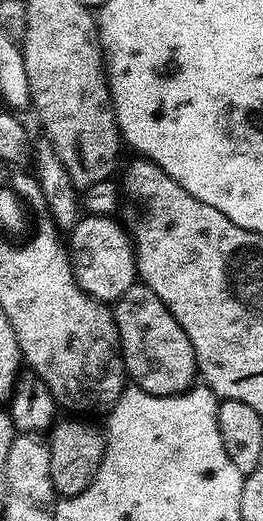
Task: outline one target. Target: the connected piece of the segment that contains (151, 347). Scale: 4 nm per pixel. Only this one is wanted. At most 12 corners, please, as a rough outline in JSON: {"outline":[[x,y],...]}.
{"outline":[[142,282],[114,301],[130,383],[176,396],[195,351]]}

